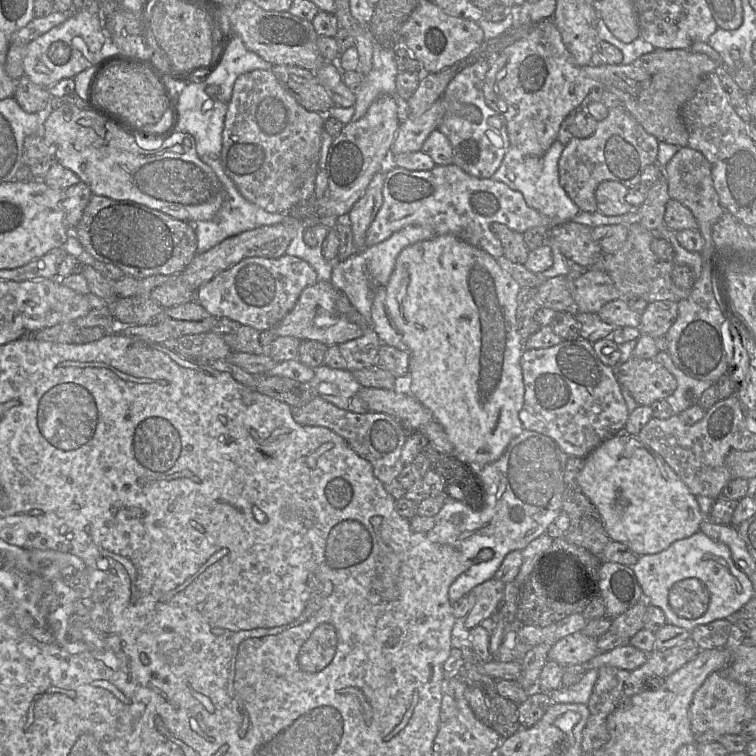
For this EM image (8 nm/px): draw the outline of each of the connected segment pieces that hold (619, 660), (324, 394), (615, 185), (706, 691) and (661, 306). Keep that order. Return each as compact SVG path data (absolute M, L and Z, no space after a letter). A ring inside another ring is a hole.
M630 643L614 648L611 651L599 653L591 660L582 664L585 670L591 670L603 666L612 666L624 670L635 670L642 666L649 659L649 654Z
M324 364L314 369L314 377L308 383L308 387L314 396L320 396L324 400L332 403L340 409L345 409L354 413L367 413L367 405L357 396L357 392L362 387L354 378L352 372L347 369L333 369Z
M604 181L595 191L597 208L605 216L619 216L630 213L634 208L626 202L628 189L619 182Z
M723 671L710 674L695 692L689 707L691 730L696 743L717 741L726 734L741 734L754 718L754 706L748 702L746 686L729 679Z
M655 301L648 304L638 326L641 334L652 338L665 336L678 316L678 302Z

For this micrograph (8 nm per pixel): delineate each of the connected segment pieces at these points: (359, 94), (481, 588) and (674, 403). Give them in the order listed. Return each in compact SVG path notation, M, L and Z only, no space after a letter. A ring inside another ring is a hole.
M373 38L373 67L364 76L363 84L355 91L356 102L351 107L333 106L323 113L324 121L333 117L343 125L357 121L368 111L371 104L381 95L390 95L398 102L398 119L401 124L409 117L407 101L399 97L396 92L396 77L399 71L396 67L395 52L392 48L385 48Z
M491 578L472 589L475 595L475 604L467 616L463 618L466 629L471 630L493 617L503 598L504 588L505 584L502 581Z
M666 351L658 352L653 359L655 362L664 366L676 380L675 391L665 399L676 415L679 415L682 411L697 404L702 393L715 383L695 380L685 375L675 366Z

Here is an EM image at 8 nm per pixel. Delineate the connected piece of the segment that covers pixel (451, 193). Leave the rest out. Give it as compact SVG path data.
M389 164L383 172L382 205L366 232L367 247L383 242L406 226L414 225L431 229L436 236L452 234L496 259L504 256L504 250L501 241L491 230L492 223L504 224L509 229L523 234L535 227L551 229L557 226L553 220L529 207L519 191L512 190L492 178L480 179L471 176L455 164L438 165L427 171L411 171Z

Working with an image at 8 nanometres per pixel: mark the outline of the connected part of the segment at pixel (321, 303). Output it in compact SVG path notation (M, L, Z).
M317 281L302 290L293 309L274 325L272 330L275 337L291 336L300 341L313 340L325 344L339 345L363 335L363 328L340 314L336 307L338 291L330 281Z

